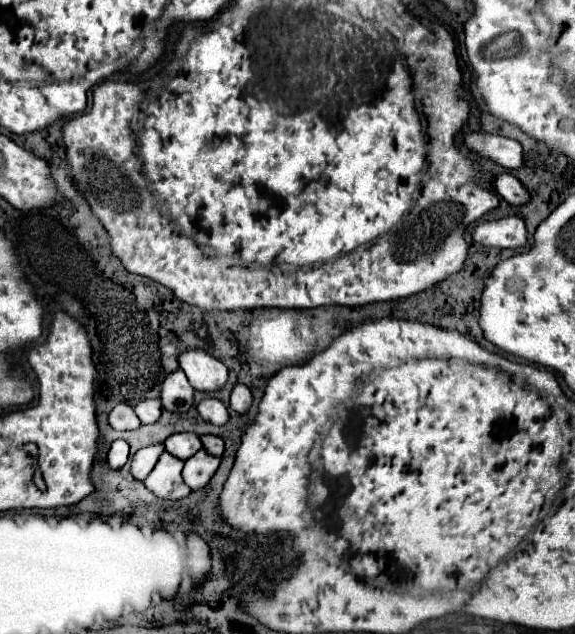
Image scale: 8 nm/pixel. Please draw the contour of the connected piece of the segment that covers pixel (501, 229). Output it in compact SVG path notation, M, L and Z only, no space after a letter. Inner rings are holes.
M519 217L485 221L473 229L473 239L485 247L519 249L527 245L527 227Z

